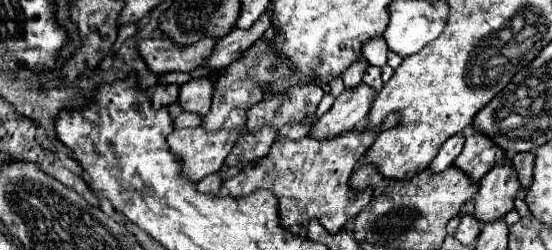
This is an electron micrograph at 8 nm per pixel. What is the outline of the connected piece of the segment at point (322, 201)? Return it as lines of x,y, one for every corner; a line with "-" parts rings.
399,113
387,115
387,119
371,129
351,129
345,133
339,133
337,137
329,137
325,141
319,141
315,137
305,135
299,141
293,141
289,137
277,137
271,151
243,167
241,173
227,179
223,183
223,191
231,197
243,197
253,193
255,189
271,189
279,197
279,215
283,227
293,225
305,225
311,219
319,219
321,225
335,233
339,231
349,219
353,219
361,209
365,209
371,201
373,189
353,189
349,185
351,173
355,165
365,157
371,143
375,141
377,133
389,127
395,127
399,123

